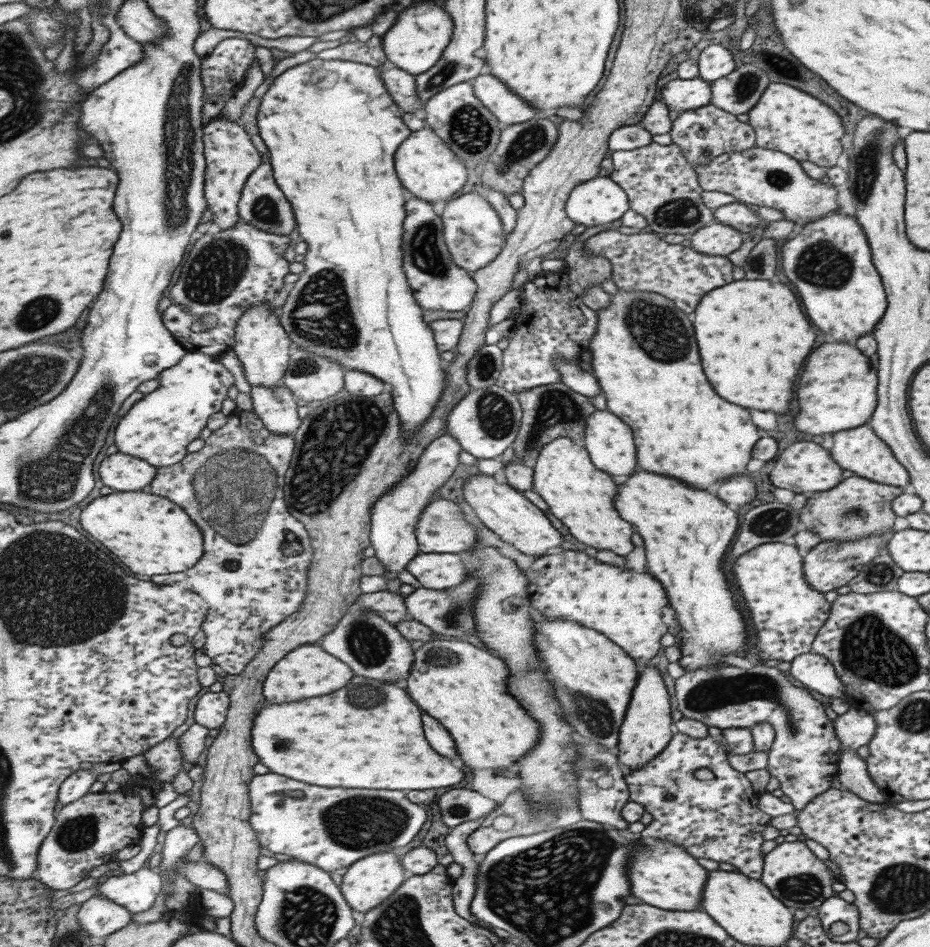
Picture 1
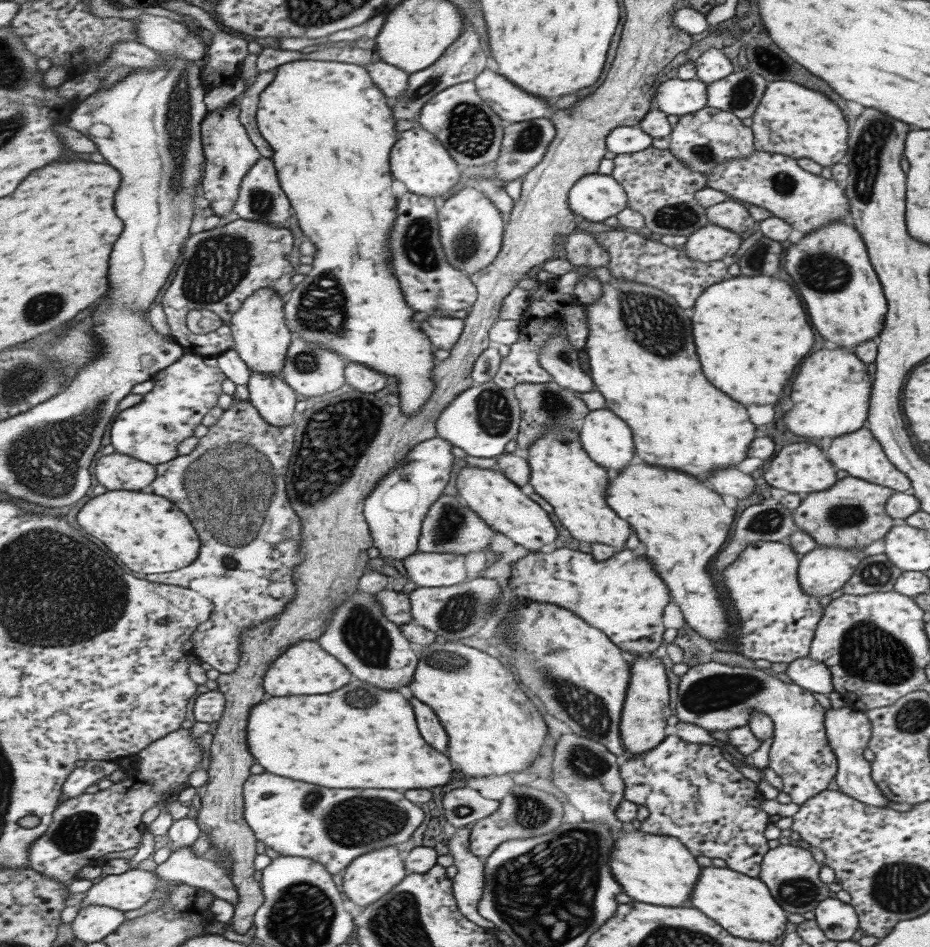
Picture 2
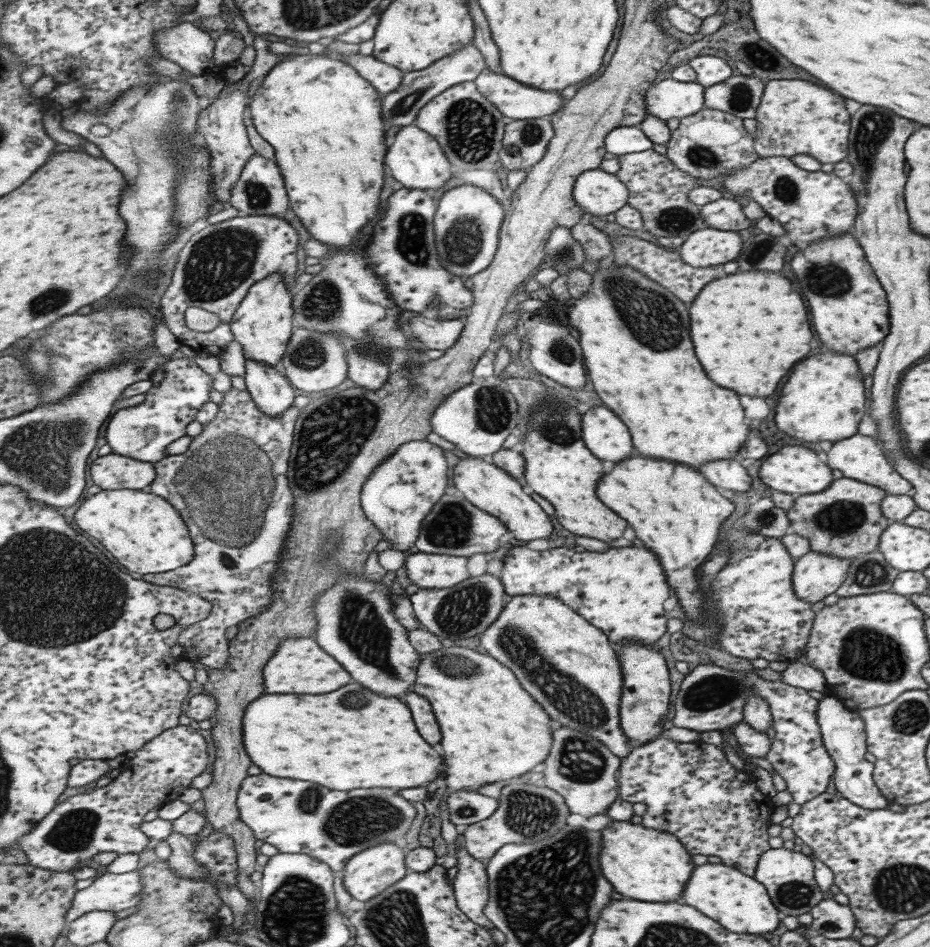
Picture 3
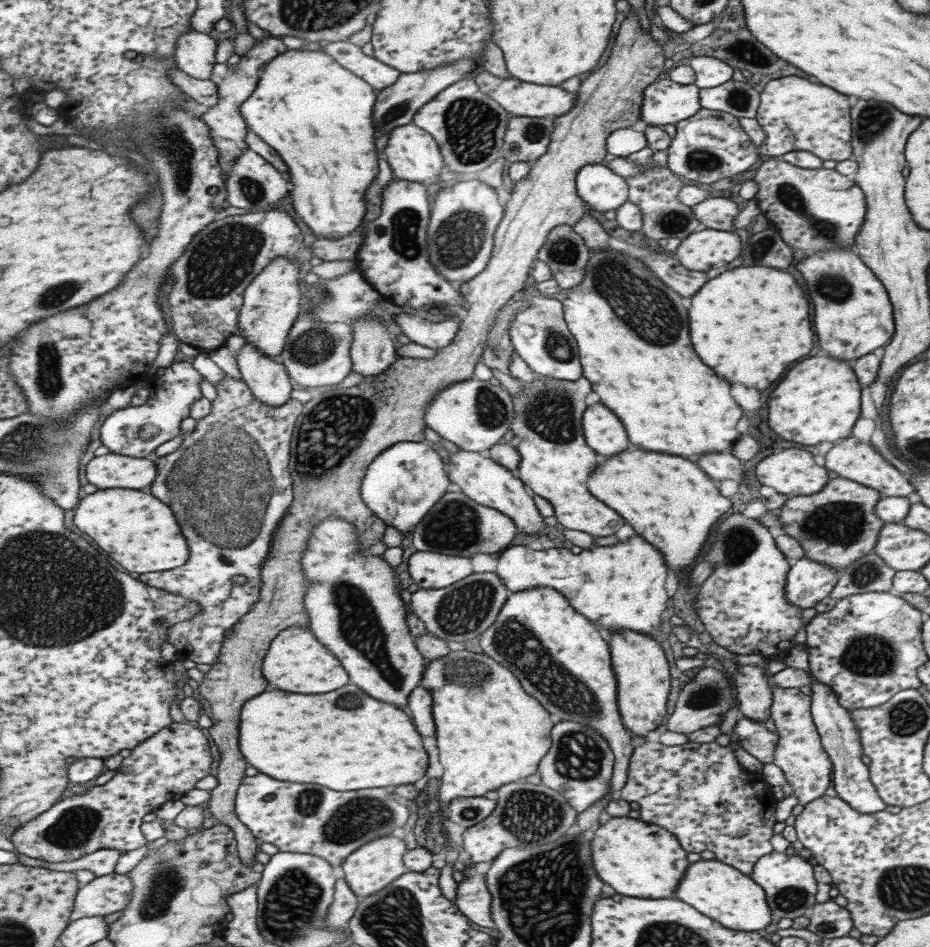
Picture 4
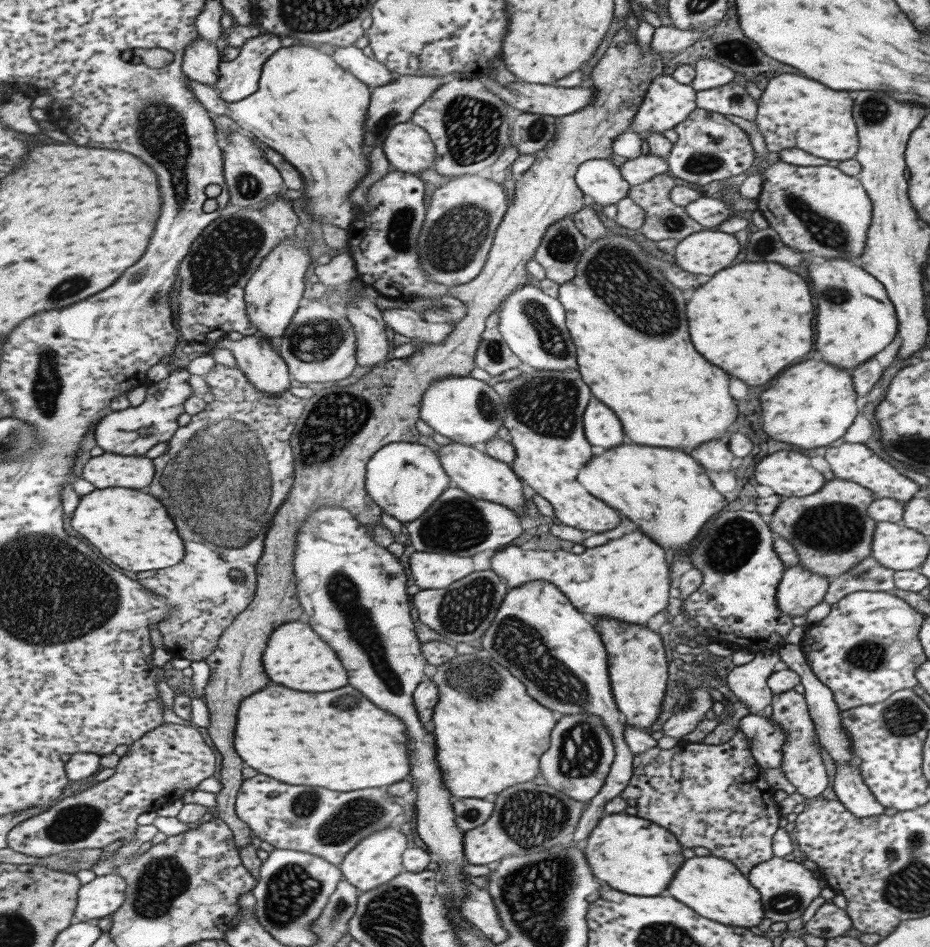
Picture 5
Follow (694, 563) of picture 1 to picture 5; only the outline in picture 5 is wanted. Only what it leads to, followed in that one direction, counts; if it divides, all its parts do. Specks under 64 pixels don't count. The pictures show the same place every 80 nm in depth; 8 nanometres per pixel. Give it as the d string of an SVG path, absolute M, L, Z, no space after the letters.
M625 440L593 456L578 478L594 498L608 502L635 522L639 530L645 530L649 538L657 538L657 544L677 550L685 550L703 522L726 505L725 498L713 490L705 469L681 449L655 448Z

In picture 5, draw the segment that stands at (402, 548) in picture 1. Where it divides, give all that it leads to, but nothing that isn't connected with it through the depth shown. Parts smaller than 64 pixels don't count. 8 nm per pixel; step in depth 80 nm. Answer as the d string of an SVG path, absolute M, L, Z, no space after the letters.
M392 442L373 455L368 464L365 488L382 510L401 523L416 521L451 486L440 455L429 446L413 442Z

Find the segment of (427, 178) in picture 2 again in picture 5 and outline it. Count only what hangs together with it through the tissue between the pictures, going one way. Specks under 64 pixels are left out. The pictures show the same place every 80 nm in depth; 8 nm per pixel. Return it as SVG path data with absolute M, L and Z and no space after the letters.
M412 120L394 126L389 133L389 138L385 141L386 158L393 169L419 174L426 168L433 168L436 155L436 143L433 142L432 135L422 126Z

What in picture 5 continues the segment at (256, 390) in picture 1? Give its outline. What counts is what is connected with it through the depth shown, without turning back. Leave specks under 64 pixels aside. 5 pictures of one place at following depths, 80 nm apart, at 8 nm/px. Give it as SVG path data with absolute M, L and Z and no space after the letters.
M255 334L244 336L237 342L222 338L215 342L215 347L233 354L236 366L244 370L257 390L278 397L291 386L288 363L267 337Z

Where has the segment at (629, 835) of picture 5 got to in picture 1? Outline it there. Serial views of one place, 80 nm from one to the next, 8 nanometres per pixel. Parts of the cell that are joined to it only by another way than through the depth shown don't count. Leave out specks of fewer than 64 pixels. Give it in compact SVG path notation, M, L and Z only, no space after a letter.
M638 837L638 845L633 846L630 859L626 862L633 896L663 910L695 910L708 875L695 860L684 848L668 840Z

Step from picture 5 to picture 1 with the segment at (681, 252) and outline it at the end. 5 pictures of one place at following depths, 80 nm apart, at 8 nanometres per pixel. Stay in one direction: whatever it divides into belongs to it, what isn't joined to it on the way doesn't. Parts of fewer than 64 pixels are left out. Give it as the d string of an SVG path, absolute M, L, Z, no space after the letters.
M710 223L699 228L689 238L693 251L707 256L725 256L737 250L742 244L740 233L721 223Z

